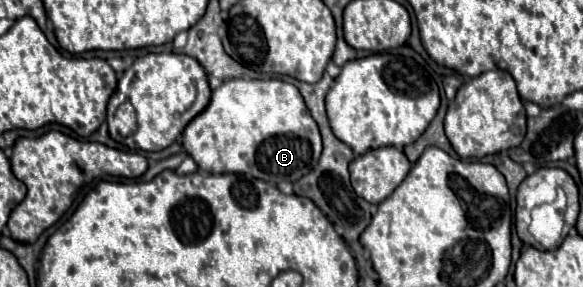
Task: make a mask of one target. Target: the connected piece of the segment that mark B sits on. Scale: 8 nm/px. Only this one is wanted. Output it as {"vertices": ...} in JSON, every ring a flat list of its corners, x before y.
{"vertices":[[228,79,212,91,210,103,182,131,182,145,202,171,208,173,250,173,266,183,298,181,310,173,320,159,322,141,316,121,306,109,302,95,292,83,280,79]]}

